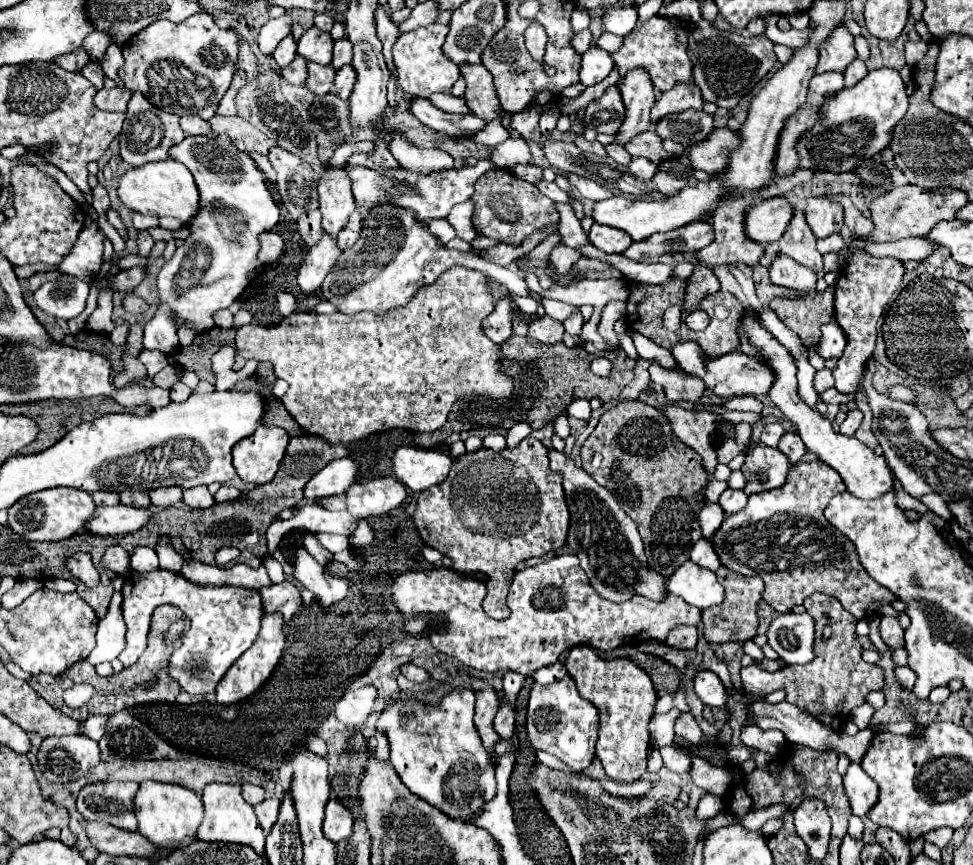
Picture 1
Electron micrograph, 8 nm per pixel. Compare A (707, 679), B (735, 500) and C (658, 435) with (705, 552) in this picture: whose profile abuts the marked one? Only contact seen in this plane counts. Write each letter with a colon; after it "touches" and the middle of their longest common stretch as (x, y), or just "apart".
A: apart
B: apart
C: touches (692, 545)

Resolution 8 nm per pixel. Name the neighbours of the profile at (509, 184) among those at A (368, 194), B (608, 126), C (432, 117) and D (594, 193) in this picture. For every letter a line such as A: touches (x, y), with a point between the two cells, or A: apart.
A: touches (478, 179)
B: apart
C: apart
D: apart

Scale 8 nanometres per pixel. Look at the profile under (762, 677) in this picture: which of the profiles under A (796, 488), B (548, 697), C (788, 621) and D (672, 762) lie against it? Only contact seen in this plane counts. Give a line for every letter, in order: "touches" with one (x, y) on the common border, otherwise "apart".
A: touches (836, 598)
B: apart
C: touches (811, 658)
D: apart

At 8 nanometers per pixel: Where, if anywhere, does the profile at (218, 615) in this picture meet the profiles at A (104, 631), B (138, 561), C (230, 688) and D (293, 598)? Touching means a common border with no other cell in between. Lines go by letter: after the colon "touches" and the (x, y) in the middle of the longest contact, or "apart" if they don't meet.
A: touches (124, 623)
B: touches (144, 571)
C: touches (240, 656)
D: touches (261, 601)

